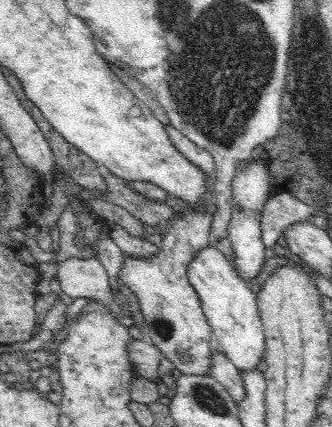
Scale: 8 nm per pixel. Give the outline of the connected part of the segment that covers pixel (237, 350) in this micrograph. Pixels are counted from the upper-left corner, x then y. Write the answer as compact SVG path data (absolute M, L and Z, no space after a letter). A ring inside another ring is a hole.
M215 247L199 249L187 267L187 278L196 290L207 322L224 352L240 369L251 371L262 364L264 355L264 326L260 324L256 294L239 276L233 263Z

